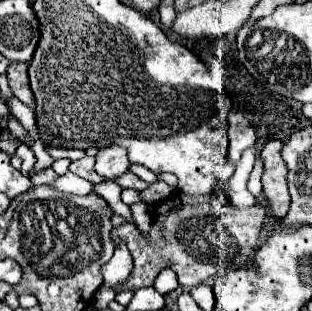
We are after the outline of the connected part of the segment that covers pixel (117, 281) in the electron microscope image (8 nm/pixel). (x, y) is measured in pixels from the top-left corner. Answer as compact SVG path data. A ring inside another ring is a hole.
M119 247L115 251L115 255L103 265L101 273L103 273L103 283L107 287L113 287L113 285L121 285L127 281L129 273L133 269L133 259L131 259L131 253L127 247Z

